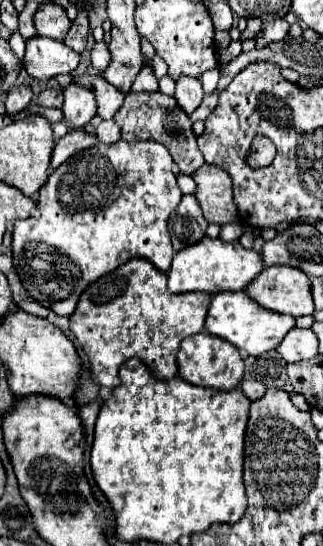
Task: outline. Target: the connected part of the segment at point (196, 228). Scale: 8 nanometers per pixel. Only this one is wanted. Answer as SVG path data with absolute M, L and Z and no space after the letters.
M192 194L182 196L182 202L174 210L174 214L168 220L168 228L172 234L174 250L182 250L188 244L196 244L200 238L204 238L208 222L202 216L202 210Z

